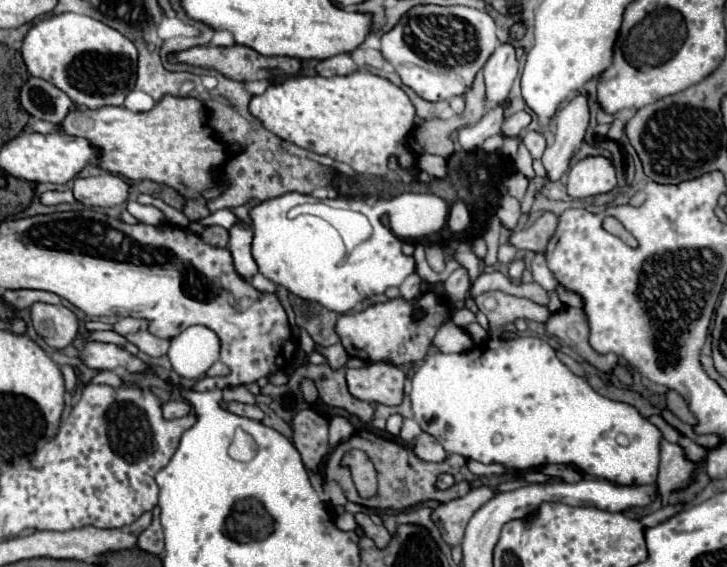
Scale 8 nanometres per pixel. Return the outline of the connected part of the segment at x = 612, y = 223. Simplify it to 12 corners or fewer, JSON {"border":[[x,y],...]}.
{"border":[[607,218],[603,228],[629,246],[637,240],[623,228],[619,220]]}

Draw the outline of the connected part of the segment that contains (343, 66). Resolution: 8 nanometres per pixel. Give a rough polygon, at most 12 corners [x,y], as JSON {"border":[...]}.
{"border":[[347,54],[331,56],[315,66],[319,76],[345,76],[357,66]]}

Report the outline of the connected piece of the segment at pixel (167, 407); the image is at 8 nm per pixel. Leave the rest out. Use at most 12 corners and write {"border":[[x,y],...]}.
{"border":[[183,400],[163,404],[163,418],[173,420],[189,414],[191,406]]}

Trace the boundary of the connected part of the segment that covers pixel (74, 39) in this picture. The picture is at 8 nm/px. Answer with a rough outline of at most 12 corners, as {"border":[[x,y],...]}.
{"border":[[83,14],[25,34],[27,72],[77,106],[123,106],[137,48]]}

